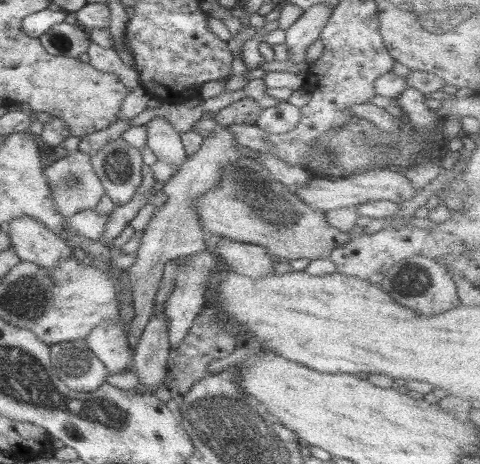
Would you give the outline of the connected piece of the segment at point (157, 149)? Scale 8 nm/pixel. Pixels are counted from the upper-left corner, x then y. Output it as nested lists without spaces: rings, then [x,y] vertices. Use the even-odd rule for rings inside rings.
[[[161,116],[153,117],[145,124],[147,130],[148,146],[157,156],[158,161],[171,164],[175,172],[182,163],[187,162],[188,155],[180,139],[180,133]]]

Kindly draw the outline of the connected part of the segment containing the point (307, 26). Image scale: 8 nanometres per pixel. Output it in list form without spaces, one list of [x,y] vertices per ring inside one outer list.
[[[314,4],[308,10],[303,11],[299,20],[294,22],[286,30],[286,42],[288,46],[288,59],[298,64],[304,62],[306,49],[316,40],[320,39],[320,34],[332,15],[333,8],[326,4]]]

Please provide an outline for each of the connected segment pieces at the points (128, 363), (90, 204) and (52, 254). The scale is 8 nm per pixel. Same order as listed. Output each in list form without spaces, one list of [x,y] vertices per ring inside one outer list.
[[[118,318],[117,321],[103,322],[101,325],[95,326],[83,341],[88,348],[106,365],[110,374],[123,373],[132,369],[134,351],[129,348],[125,334],[123,322]]]
[[[74,150],[65,157],[54,161],[52,165],[48,165],[47,168],[44,167],[43,173],[51,188],[53,207],[64,218],[72,216],[81,210],[94,210],[98,202],[100,202],[100,198],[104,196],[104,187],[95,173],[90,156],[80,150]]]
[[[13,218],[8,221],[8,226],[4,232],[8,234],[19,260],[35,262],[44,268],[53,268],[64,256],[74,255],[68,242],[35,218]]]

